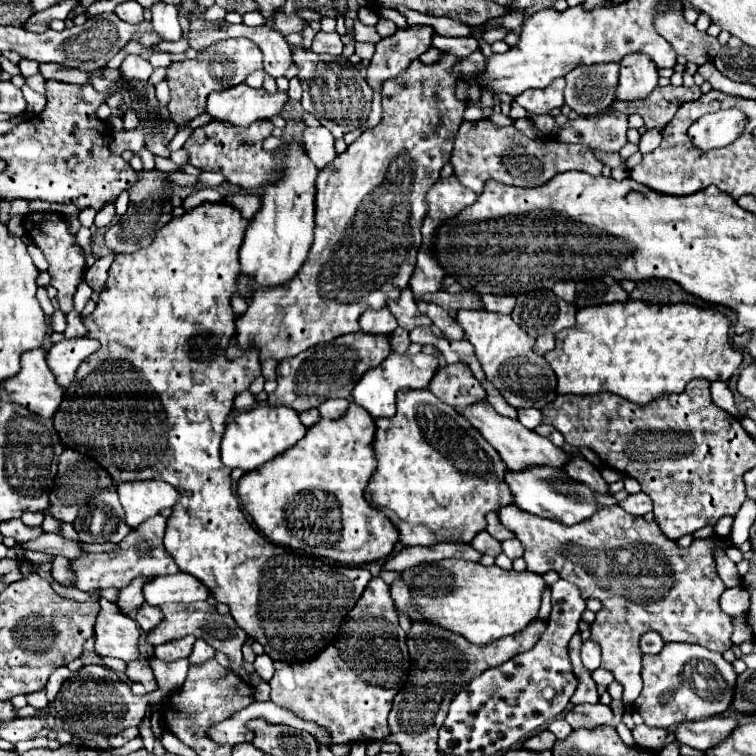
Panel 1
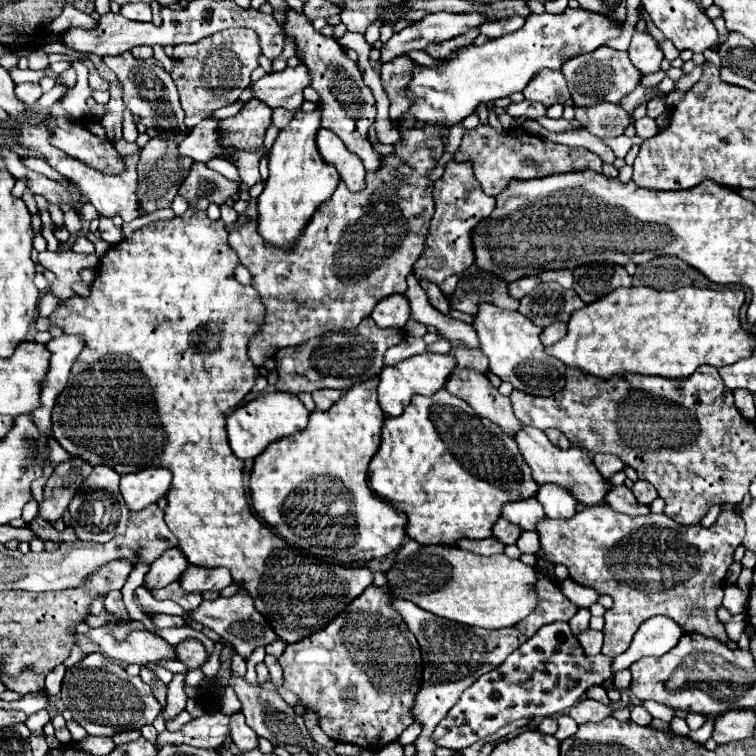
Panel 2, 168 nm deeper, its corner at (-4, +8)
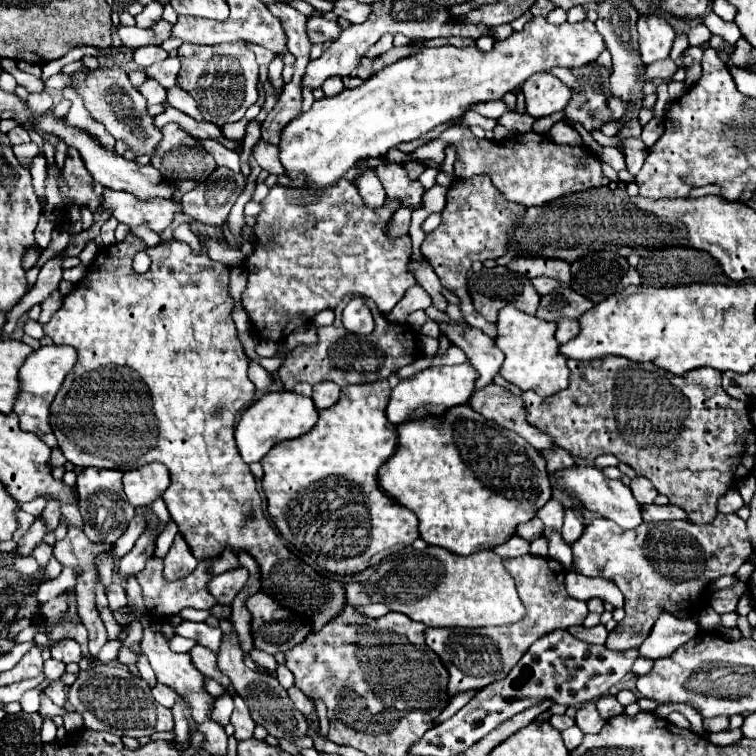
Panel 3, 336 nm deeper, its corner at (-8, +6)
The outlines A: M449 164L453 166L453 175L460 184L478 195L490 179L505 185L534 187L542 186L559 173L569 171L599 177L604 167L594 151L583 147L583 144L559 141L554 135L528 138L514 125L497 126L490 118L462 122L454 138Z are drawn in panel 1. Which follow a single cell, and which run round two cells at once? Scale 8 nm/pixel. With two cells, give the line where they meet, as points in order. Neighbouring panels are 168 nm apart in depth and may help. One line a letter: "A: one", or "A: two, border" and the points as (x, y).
A: one

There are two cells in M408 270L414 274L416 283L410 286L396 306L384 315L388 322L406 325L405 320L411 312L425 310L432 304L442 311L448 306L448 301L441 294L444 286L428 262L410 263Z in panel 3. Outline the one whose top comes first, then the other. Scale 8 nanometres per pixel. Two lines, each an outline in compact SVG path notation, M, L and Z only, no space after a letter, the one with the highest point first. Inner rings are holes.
M426 261L418 264L410 263L408 270L414 274L416 284L420 284L429 293L433 306L438 310L446 310L448 301L441 294L444 286L441 285L438 276L434 274L431 265Z
M415 283L415 285L410 286L410 289L403 294L403 297L397 302L396 306L384 317L388 322L406 325L405 320L407 320L407 316L411 312L425 310L431 305L432 298L429 296L429 293L420 284Z

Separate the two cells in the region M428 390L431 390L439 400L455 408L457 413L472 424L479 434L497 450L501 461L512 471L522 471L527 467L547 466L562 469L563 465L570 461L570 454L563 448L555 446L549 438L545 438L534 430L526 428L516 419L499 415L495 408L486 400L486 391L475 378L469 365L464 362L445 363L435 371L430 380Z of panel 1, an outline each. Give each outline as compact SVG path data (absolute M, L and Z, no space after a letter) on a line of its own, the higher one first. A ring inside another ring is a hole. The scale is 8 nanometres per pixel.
M464 362L445 363L435 371L428 390L455 409L470 407L486 399L486 391Z
M486 399L471 404L470 407L458 408L456 411L497 450L499 456L501 456L501 461L512 471L522 471L522 469L534 466L562 469L563 465L570 461L570 454L565 452L563 448L555 446L549 438L526 428L518 420L499 415L499 412L496 412L495 408L492 408Z

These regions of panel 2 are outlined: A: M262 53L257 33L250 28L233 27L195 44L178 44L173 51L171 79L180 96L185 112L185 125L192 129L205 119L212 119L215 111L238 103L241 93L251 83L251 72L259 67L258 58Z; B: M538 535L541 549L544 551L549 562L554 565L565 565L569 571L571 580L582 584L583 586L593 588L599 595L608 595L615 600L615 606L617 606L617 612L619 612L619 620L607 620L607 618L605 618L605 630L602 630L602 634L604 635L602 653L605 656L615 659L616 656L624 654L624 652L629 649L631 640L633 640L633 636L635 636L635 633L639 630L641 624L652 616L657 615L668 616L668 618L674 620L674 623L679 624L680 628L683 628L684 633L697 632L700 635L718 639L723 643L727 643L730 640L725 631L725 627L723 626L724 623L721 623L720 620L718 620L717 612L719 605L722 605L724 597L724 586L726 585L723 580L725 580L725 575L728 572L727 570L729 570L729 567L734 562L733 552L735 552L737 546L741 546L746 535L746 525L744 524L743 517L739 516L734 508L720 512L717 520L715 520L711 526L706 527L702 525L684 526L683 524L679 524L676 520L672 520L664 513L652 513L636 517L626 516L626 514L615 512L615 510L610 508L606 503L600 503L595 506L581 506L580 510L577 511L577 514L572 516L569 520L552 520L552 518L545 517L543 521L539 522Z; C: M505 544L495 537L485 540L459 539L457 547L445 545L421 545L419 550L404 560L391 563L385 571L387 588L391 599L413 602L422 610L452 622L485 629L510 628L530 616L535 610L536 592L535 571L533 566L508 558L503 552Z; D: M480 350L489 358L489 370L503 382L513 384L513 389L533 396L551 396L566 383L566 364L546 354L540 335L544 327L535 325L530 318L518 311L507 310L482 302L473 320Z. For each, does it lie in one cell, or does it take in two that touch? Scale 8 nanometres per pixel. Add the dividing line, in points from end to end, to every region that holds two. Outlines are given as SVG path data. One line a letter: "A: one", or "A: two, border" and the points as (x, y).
A: one
B: one
C: two, border (457, 547), (483, 555), (502, 553)
D: one

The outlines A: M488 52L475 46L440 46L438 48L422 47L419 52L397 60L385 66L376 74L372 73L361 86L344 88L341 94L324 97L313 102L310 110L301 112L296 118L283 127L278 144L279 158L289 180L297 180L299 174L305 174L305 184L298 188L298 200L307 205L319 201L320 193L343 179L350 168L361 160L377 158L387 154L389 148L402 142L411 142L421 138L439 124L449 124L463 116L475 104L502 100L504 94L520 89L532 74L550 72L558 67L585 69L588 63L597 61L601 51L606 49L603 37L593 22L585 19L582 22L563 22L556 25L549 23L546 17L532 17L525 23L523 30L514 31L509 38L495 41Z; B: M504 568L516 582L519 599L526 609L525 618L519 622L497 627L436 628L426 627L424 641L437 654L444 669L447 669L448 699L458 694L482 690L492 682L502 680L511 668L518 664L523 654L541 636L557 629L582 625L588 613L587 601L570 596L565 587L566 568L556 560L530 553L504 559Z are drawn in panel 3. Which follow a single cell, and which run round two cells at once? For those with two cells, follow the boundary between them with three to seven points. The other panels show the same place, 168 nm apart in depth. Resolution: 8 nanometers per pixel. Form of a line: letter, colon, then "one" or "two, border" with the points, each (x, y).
A: one
B: one

